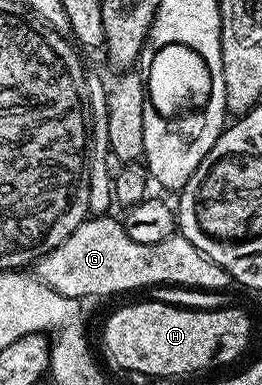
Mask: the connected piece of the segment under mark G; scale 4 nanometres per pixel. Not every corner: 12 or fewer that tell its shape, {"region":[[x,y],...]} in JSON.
{"region":[[90,217],[35,264],[63,297],[221,290],[228,272],[174,236],[139,244]]}

